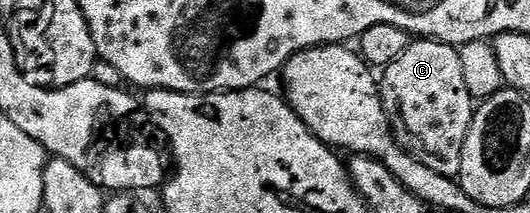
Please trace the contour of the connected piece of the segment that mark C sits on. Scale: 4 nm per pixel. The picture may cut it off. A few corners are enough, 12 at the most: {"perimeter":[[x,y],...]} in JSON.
{"perimeter":[[415,40],[385,67],[419,161],[455,178],[477,109],[458,49]]}

